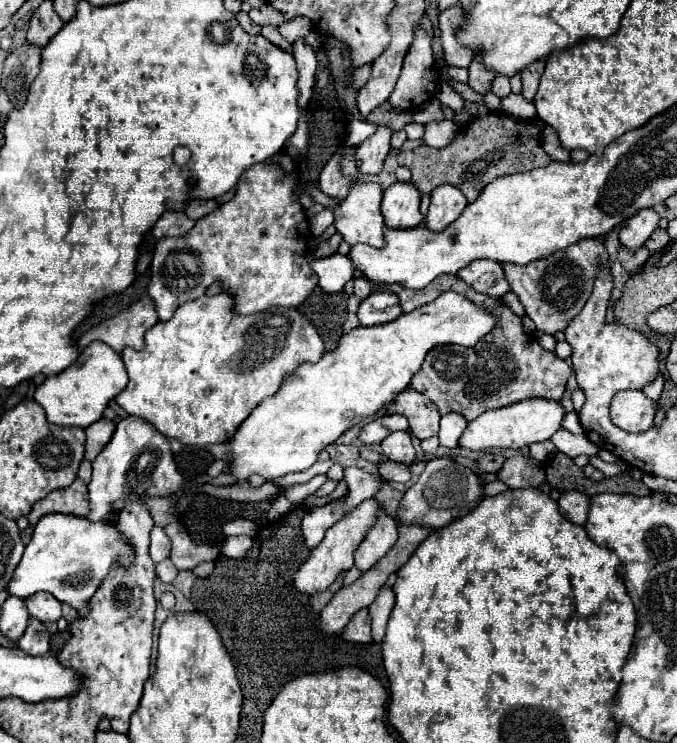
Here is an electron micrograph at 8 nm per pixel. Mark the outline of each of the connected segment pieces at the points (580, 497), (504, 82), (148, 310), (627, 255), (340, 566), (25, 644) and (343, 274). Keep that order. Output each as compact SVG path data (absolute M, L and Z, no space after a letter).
M565 491L561 493L559 501L559 511L569 519L571 523L583 525L587 521L587 511L589 511L589 497L581 491Z
M497 75L495 77L495 81L493 81L493 89L491 89L497 97L507 97L509 93L511 93L511 89L509 89L509 79L507 77L501 77L501 75Z
M143 297L141 303L123 309L115 317L101 321L95 329L89 329L85 335L81 335L79 347L87 347L91 341L103 341L117 353L121 353L125 347L139 351L143 347L145 331L157 321L155 305L149 297Z
M625 247L619 249L619 261L623 265L623 269L629 273L629 275L635 275L641 271L641 267L645 265L645 261L651 257L651 253L643 247L639 251L627 251Z
M375 499L363 501L355 511L351 511L349 515L345 515L339 523L335 523L335 527L331 527L325 535L325 539L311 551L309 559L299 567L299 571L295 573L295 589L299 593L305 595L317 595L325 589L329 589L333 585L333 581L347 569L353 567L353 551L359 547L359 543L363 541L365 533L369 531L369 527L375 523L377 519L377 511L381 509L381 505Z
M31 617L29 625L27 625L27 631L19 639L17 647L23 649L29 655L43 655L43 653L47 653L49 651L49 631L47 631L47 627Z
M339 253L325 259L313 259L309 265L319 277L319 287L325 293L339 293L345 287L345 283L353 277L351 261Z

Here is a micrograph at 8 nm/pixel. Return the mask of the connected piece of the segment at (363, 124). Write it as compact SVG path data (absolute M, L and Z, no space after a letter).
M351 117L347 127L346 143L351 147L357 147L367 137L371 137L375 133L375 129L377 129L377 123L369 123L369 121L361 121L361 119Z

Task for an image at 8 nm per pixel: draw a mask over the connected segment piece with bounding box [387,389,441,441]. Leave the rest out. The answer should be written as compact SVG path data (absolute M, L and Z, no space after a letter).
M407 389L403 391L403 395L397 395L397 399L393 403L389 403L389 411L387 413L401 413L409 419L409 427L411 433L423 441L429 439L433 435L439 433L439 411L437 407L421 393Z

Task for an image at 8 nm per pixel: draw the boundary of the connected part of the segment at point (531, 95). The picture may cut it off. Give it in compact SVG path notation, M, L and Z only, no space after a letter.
M537 61L531 67L527 67L527 69L521 71L521 79L523 79L523 91L521 91L521 95L527 101L533 101L535 99L535 93L537 93L539 79L543 75L543 69L545 69L545 61Z

